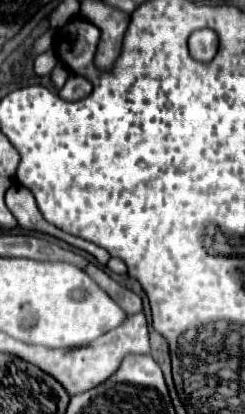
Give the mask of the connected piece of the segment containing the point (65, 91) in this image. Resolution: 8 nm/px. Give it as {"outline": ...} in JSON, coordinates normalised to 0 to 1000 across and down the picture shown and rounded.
{"outline":[[[282,181],[265,210],[241,220],[241,234],[265,244],[314,244],[314,239],[347,239],[371,225],[380,205],[322,181]]]}

